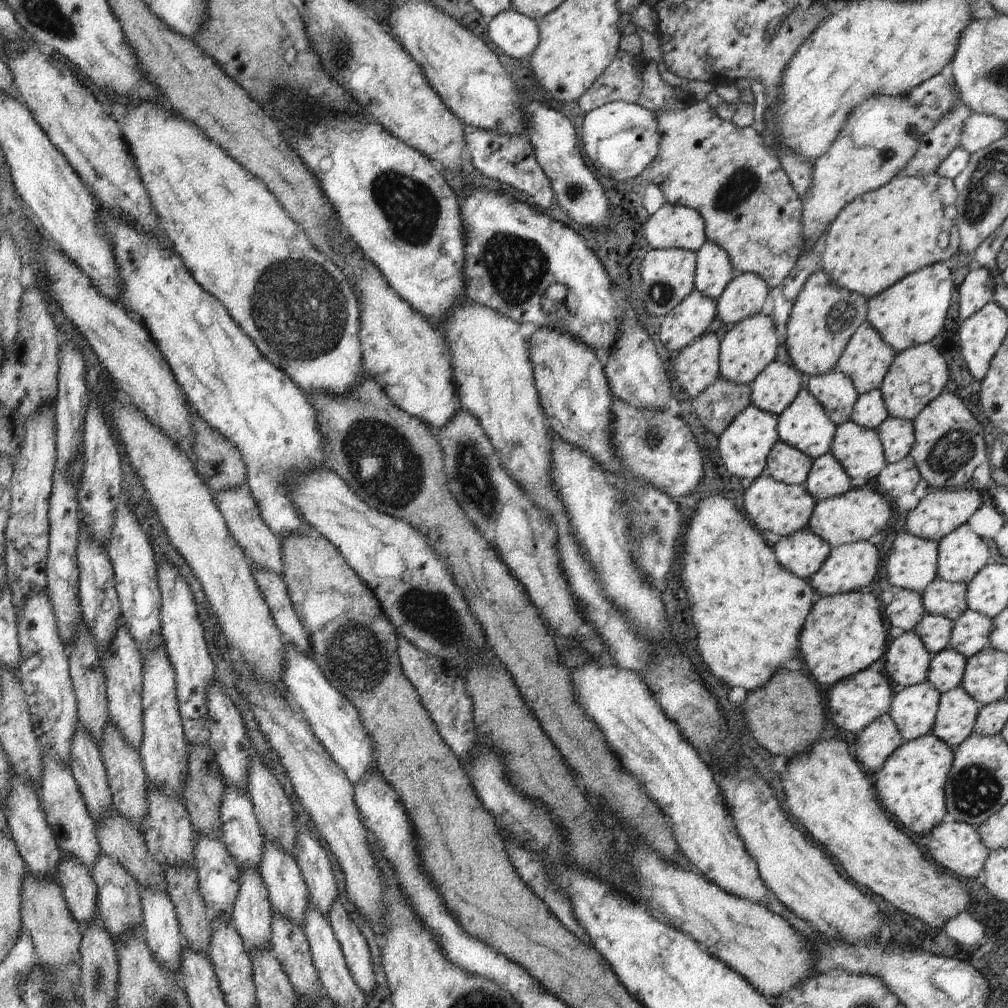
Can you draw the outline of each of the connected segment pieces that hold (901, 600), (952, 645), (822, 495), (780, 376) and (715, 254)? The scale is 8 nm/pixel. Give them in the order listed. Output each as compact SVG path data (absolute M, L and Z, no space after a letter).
M909 589L896 592L892 602L883 608L885 619L904 632L914 631L925 614L921 596Z
M968 609L953 623L948 647L966 658L975 656L990 645L992 628L992 618Z
M829 453L813 460L810 474L803 486L813 498L822 501L853 489L851 482L852 478Z
M778 360L764 368L751 385L751 405L780 416L798 396L802 388L800 373Z
M707 241L695 254L694 289L717 302L736 275L730 258L711 241Z

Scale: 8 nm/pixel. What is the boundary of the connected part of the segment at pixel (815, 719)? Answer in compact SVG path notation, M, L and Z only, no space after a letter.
M789 668L779 670L768 684L752 690L746 696L742 704L744 720L748 722L748 728L758 744L774 756L800 756L812 748L812 743L822 740L820 736L826 717L822 706L824 700L820 695L818 684L807 673Z

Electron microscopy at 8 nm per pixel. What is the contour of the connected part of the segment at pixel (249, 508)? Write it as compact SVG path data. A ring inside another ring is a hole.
M247 483L238 488L222 487L212 493L218 510L222 513L230 534L236 539L241 549L245 552L248 560L254 562L256 567L275 572L277 575L284 574L284 556L281 550L281 540L272 532L271 528L261 517L258 505L252 498Z

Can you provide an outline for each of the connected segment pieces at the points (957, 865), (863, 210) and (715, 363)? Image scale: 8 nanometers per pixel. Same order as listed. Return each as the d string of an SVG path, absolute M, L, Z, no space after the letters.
M944 820L930 834L928 833L928 836L930 836L930 840L928 840L926 848L932 856L932 860L945 871L963 880L976 878L983 871L990 851L982 842L976 827L972 827L970 824Z
M899 174L895 178L892 178L885 186L858 196L838 214L838 217L829 225L827 232L821 240L820 248L822 249L822 267L824 274L826 274L833 283L838 284L842 288L846 288L846 290L850 292L854 292L854 294L860 294L862 298L866 298L866 300L869 301L872 300L872 297L878 296L880 292L884 292L884 290L887 290L890 286L902 280L902 278L914 272L918 272L918 270L926 266L948 261L959 250L959 233L956 230L958 215L956 211L957 199L958 192L956 191L954 182L951 179L935 174L924 177L902 177Z
M709 331L678 354L674 378L680 388L694 398L721 376L719 358L720 342L716 334Z

